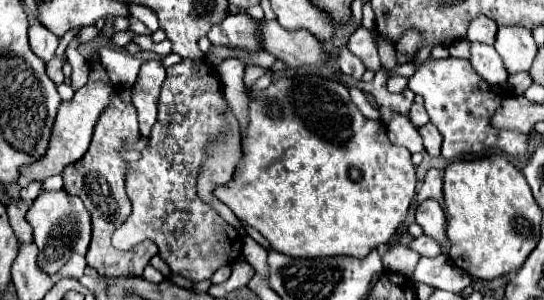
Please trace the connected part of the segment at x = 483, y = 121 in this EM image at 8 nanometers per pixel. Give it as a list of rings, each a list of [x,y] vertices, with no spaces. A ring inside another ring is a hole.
[[[427,57],[425,61],[415,61],[415,73],[413,77],[409,77],[409,89],[423,95],[430,122],[439,129],[443,137],[441,155],[445,159],[451,161],[463,153],[479,153],[491,147],[499,147],[501,151],[513,157],[527,155],[527,135],[515,133],[515,131],[499,131],[499,129],[489,127],[489,117],[493,115],[495,107],[505,97],[505,89],[483,81],[473,71],[467,59]]]

